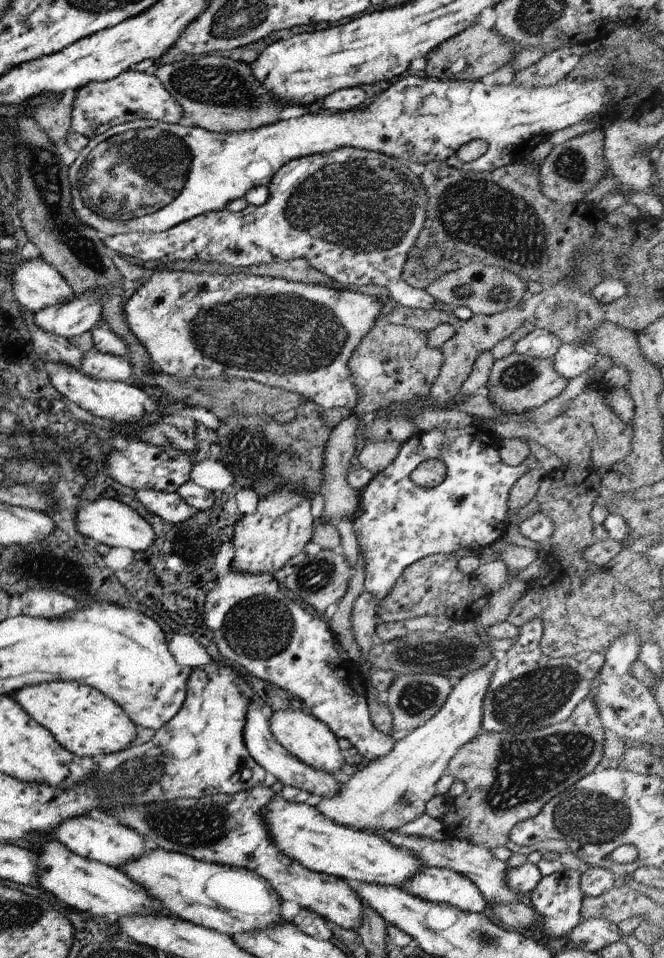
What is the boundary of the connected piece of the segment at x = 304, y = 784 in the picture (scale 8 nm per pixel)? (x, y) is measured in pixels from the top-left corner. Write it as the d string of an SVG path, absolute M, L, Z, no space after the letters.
M252 697L249 698L245 710L247 710L245 712L245 726L243 726L241 736L250 759L260 768L263 768L265 772L272 774L282 785L305 790L311 795L319 796L319 798L331 798L331 796L337 794L341 784L337 782L337 778L333 776L334 774L327 774L327 772L319 772L319 770L309 768L307 764L303 764L303 762L295 759L295 756L291 756L285 748L282 748L273 739L271 732L269 732L269 718L265 718L261 713L261 708Z

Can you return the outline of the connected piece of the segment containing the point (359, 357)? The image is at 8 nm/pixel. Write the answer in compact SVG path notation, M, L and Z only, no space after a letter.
M384 319L375 322L359 340L359 345L353 348L347 362L349 376L357 392L357 402L351 413L359 422L364 422L379 406L385 406L388 402L407 404L411 400L425 398L430 394L441 362L441 352L427 344L427 332L393 325Z

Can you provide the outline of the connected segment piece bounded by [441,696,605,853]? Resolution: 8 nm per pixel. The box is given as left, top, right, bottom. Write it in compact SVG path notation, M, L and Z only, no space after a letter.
M589 696L573 708L567 720L535 731L508 734L481 730L447 762L446 771L461 780L464 788L459 796L450 800L447 812L441 818L446 837L465 840L473 846L483 846L487 851L501 846L513 853L513 844L509 840L511 828L536 816L553 796L593 772L602 757L604 732Z

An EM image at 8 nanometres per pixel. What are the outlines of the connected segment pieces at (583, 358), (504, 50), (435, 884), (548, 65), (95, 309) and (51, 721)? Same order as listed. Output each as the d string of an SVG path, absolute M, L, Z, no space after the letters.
M563 343L550 360L553 364L553 372L565 376L565 380L569 381L587 371L588 367L594 366L597 357L595 352L583 346Z
M475 23L440 43L437 50L427 58L427 64L425 64L422 74L430 78L440 78L443 81L458 79L475 81L507 65L513 56L513 42L511 40L501 38L495 30L484 28Z
M421 868L415 876L399 884L399 889L421 900L449 904L465 912L482 913L486 905L471 880L447 868Z
M578 43L547 53L535 64L513 73L512 83L521 84L525 88L557 84L575 68L581 56L585 54L586 48L586 45Z
M87 290L83 294L71 294L63 304L53 304L33 313L33 324L43 332L72 338L89 331L101 319L103 290Z
M43 682L23 686L11 696L36 724L45 728L67 752L77 757L96 759L129 748L137 727L123 710L101 692L79 682Z

